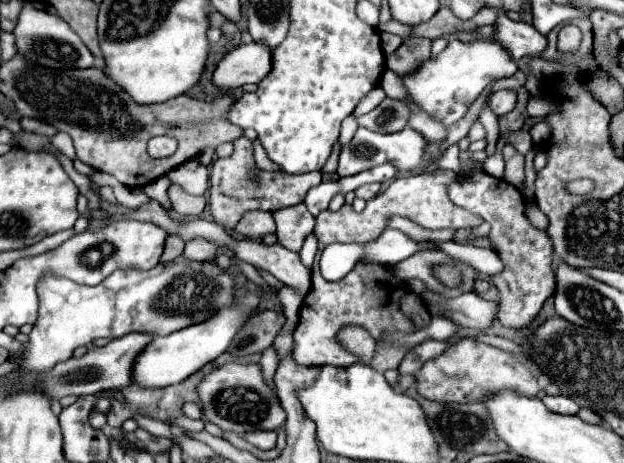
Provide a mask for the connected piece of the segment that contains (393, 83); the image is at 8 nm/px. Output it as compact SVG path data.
M391 70L383 72L379 86L385 90L385 94L389 98L407 98L407 92L405 92L405 88L401 84L401 78L397 74L393 74Z

